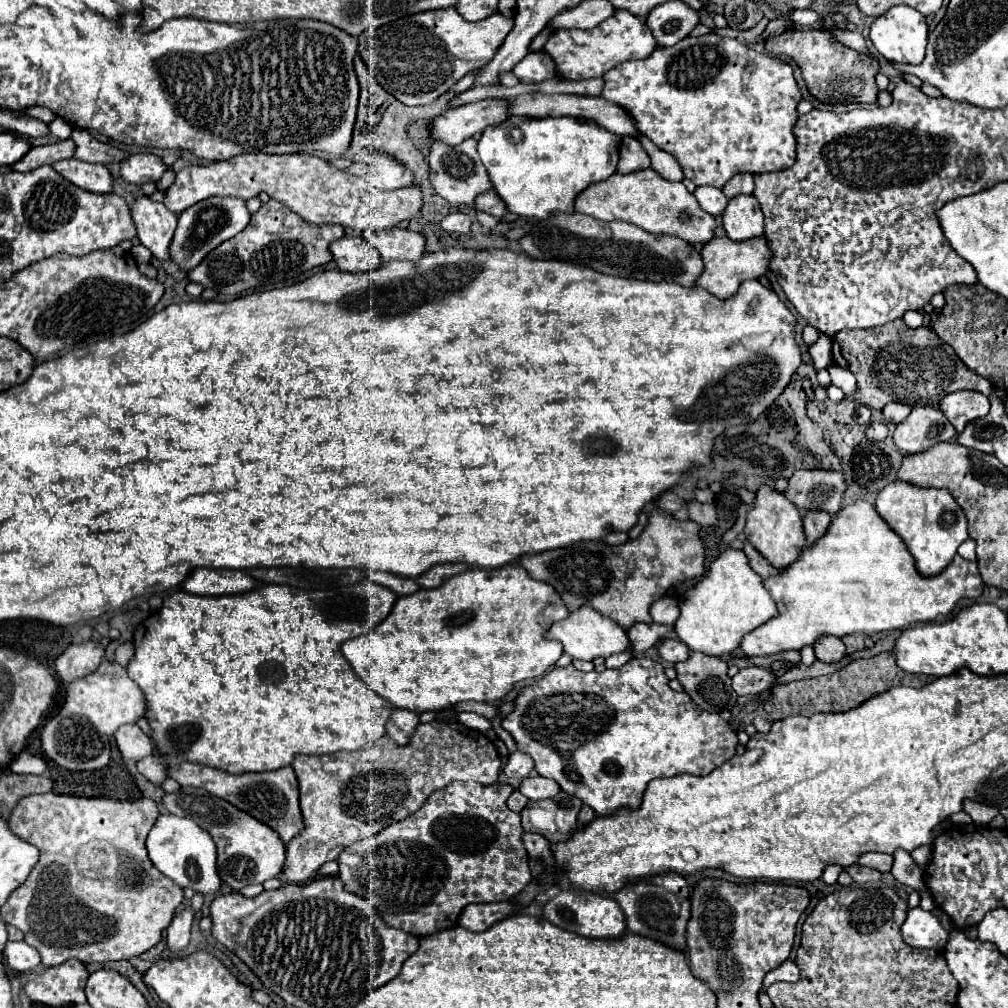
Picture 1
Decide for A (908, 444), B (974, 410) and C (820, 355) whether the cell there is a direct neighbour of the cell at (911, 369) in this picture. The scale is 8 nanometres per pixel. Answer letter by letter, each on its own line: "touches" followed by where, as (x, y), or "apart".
A: touches (925, 404)
B: touches (964, 390)
C: touches (831, 350)

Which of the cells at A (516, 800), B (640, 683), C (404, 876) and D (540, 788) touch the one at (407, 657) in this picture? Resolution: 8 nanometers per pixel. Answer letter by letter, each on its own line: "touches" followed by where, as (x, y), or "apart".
A: apart
B: touches (541, 676)
C: apart
D: apart

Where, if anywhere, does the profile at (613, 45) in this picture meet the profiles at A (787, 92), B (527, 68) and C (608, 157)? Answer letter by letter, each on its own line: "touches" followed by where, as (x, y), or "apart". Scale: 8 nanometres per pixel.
A: touches (630, 60)
B: touches (552, 61)
C: apart

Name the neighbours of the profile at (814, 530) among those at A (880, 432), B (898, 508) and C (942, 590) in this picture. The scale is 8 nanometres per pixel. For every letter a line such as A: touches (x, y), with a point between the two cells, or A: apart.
A: apart
B: apart
C: touches (822, 534)

